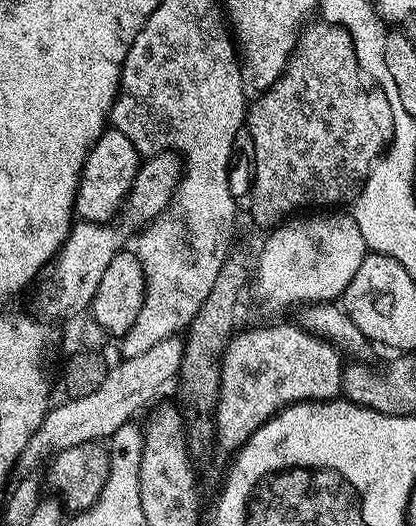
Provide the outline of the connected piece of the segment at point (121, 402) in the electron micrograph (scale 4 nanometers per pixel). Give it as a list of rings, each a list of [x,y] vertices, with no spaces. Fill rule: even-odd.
[[[177,337],[159,341],[159,345],[147,349],[147,353],[139,353],[139,357],[131,357],[130,359],[122,358],[118,367],[116,365],[110,366],[107,381],[103,381],[103,385],[99,385],[99,389],[95,389],[95,393],[78,399],[66,398],[65,403],[59,404],[58,407],[57,404],[50,406],[44,421],[39,425],[39,429],[35,429],[31,441],[27,441],[27,449],[23,449],[20,459],[17,461],[16,470],[21,473],[33,473],[38,470],[37,466],[41,462],[44,464],[58,451],[66,451],[75,445],[83,445],[84,443],[108,440],[115,433],[115,429],[119,429],[124,423],[130,422],[136,416],[133,415],[136,411],[143,410],[172,379],[174,382],[178,378],[181,370],[182,346],[182,340]]]

